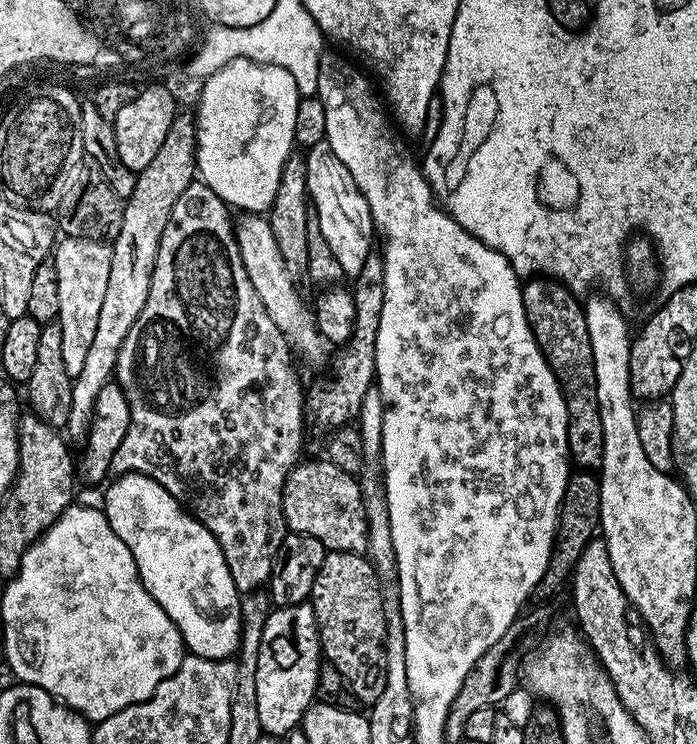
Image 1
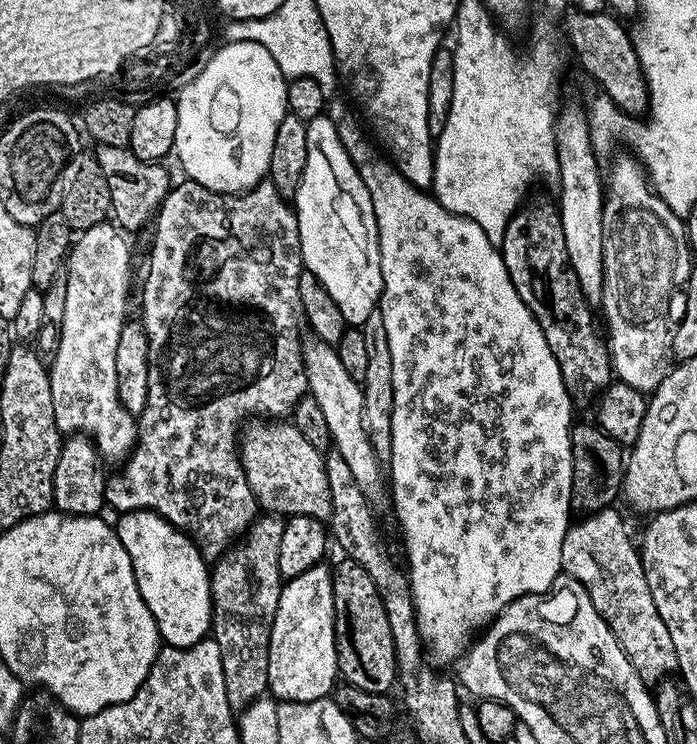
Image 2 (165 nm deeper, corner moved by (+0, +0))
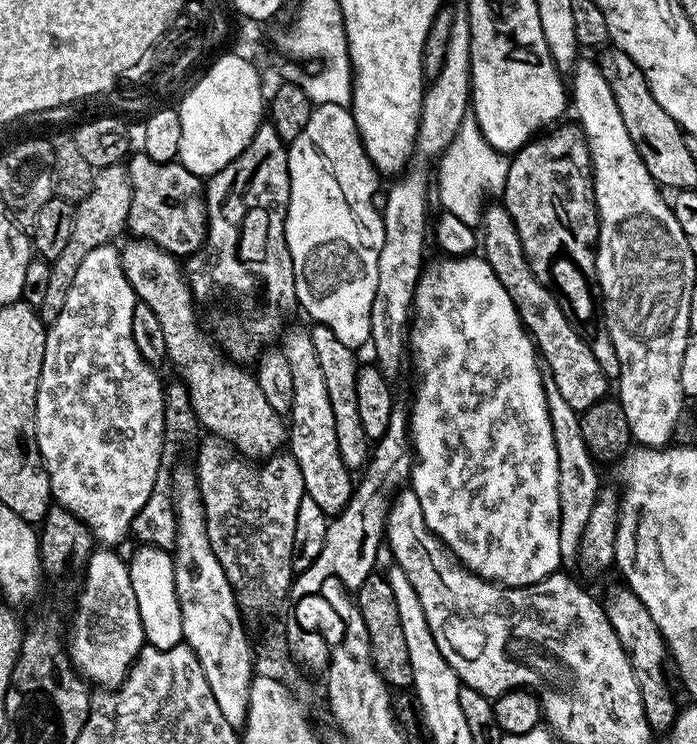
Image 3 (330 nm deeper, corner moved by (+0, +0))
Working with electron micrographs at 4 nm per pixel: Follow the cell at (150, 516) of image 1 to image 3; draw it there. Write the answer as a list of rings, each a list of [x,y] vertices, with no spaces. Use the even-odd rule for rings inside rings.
[[[151,546],[137,547],[132,560],[127,561],[130,586],[134,586],[134,598],[138,598],[138,614],[142,614],[142,630],[145,641],[154,648],[172,648],[183,641],[182,610],[178,604],[178,590],[174,584],[174,566],[171,551]]]

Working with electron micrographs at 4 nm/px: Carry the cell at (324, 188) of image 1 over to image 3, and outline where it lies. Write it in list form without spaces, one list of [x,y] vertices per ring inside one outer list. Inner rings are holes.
[[[317,104],[313,107],[310,122],[306,122],[302,134],[298,134],[298,138],[294,138],[294,142],[288,145],[288,173],[290,174],[290,202],[288,203],[288,213],[284,223],[284,237],[286,238],[286,246],[290,250],[290,258],[294,262],[296,303],[301,309],[304,307],[305,314],[310,318],[309,321],[334,330],[338,342],[342,342],[347,348],[360,350],[363,344],[365,347],[370,341],[370,306],[374,306],[374,290],[378,287],[378,254],[382,250],[384,217],[376,200],[378,173],[362,146],[356,123],[348,108],[334,106],[333,104]]]

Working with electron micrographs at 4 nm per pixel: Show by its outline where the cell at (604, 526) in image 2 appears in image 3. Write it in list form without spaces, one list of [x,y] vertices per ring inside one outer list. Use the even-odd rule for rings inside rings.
[[[551,378],[544,381],[544,393],[548,399],[550,424],[554,430],[555,445],[558,446],[558,492],[560,494],[560,543],[561,557],[576,556],[580,550],[580,535],[584,533],[586,522],[590,522],[590,512],[594,510],[600,499],[602,485],[600,472],[596,469],[597,461],[586,446],[586,438],[582,438],[580,413],[569,406],[562,394],[558,394],[558,386],[554,386]],[[596,463],[596,464],[595,464]]]

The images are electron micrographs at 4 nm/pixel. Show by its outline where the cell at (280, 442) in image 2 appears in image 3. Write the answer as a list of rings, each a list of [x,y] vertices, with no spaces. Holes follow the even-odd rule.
[[[129,239],[128,245],[120,248],[120,261],[122,270],[136,292],[139,303],[150,306],[154,310],[158,323],[162,325],[162,334],[166,338],[166,350],[170,364],[180,371],[179,379],[188,390],[188,397],[192,403],[192,412],[196,415],[199,427],[205,428],[205,433],[218,436],[232,445],[241,457],[251,458],[260,462],[270,456],[275,456],[285,447],[286,424],[281,413],[266,402],[266,394],[262,394],[262,386],[258,386],[255,375],[247,367],[241,366],[237,361],[228,359],[227,355],[214,343],[213,337],[206,331],[205,325],[196,321],[198,308],[194,303],[191,288],[188,287],[185,269],[181,261],[162,250],[148,240]]]

